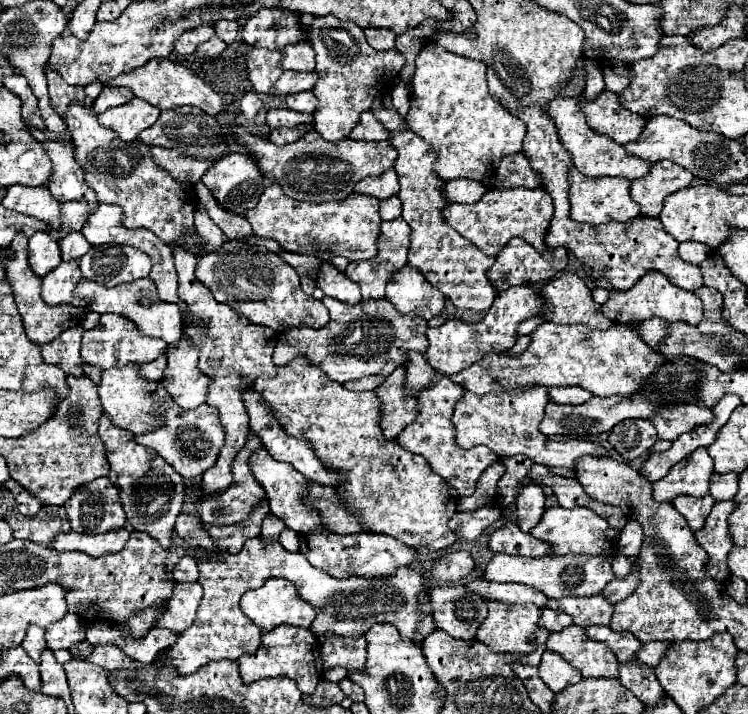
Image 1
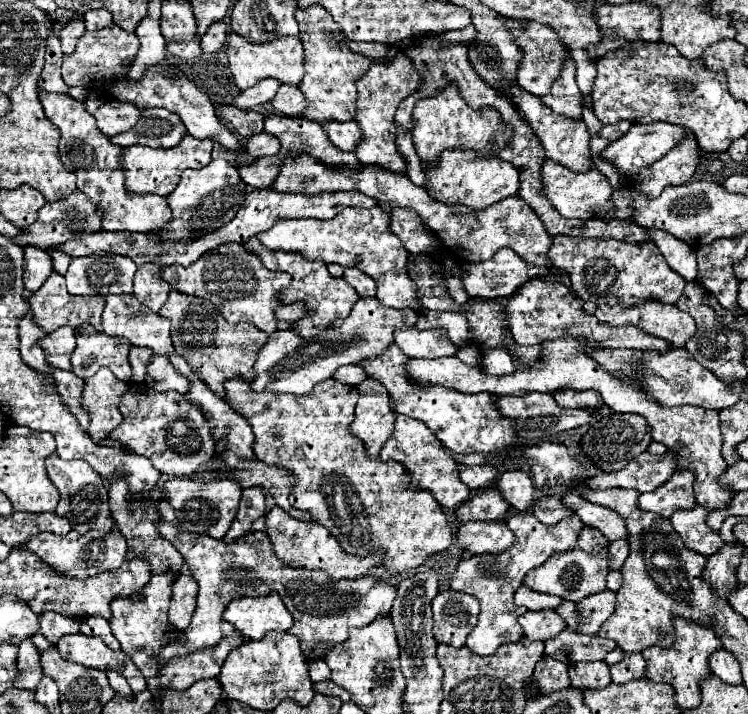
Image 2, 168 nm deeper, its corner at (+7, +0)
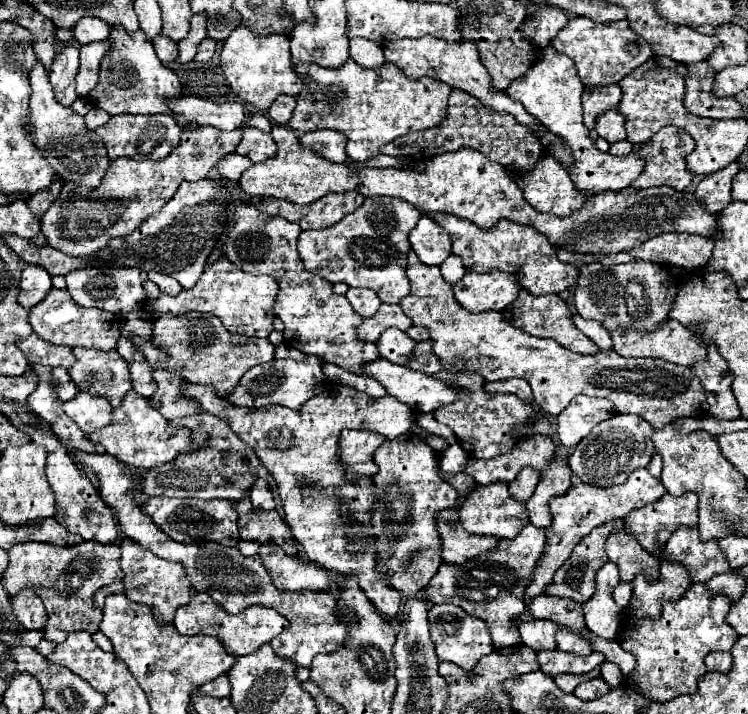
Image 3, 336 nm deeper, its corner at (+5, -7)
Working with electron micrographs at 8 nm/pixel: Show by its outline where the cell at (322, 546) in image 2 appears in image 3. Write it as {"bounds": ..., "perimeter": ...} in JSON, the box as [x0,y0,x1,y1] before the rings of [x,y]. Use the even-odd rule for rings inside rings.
{"bounds":[258,546,330,590],"perimeter":[[[260,546],[258,556],[264,568],[270,572],[272,582],[280,590],[326,590],[330,572],[312,562],[304,562],[300,556],[286,556],[280,546]]]}

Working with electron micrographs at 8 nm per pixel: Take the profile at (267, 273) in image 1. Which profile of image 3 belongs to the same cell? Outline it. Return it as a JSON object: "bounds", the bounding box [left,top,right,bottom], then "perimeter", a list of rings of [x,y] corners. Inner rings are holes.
{"bounds":[146,256,278,338],"perimeter":[[[220,256],[208,270],[200,276],[194,288],[182,290],[178,296],[168,296],[160,292],[158,298],[148,300],[146,308],[152,312],[152,318],[158,318],[162,314],[182,316],[192,310],[196,312],[208,312],[222,320],[222,324],[232,334],[244,334],[244,336],[258,336],[268,338],[268,334],[274,330],[274,300],[278,294],[276,280],[272,276],[252,276],[244,274],[240,268],[236,268],[228,258]]]}

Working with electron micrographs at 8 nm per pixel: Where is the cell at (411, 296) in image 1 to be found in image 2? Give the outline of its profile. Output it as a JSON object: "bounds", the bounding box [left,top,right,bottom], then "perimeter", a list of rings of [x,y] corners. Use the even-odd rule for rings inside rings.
{"bounds":[256,207,420,311],"perimeter":[[[344,207],[334,219],[278,219],[270,231],[256,235],[268,249],[294,251],[304,259],[322,259],[324,263],[340,263],[342,267],[358,267],[376,281],[376,297],[394,309],[410,307],[420,311],[418,287],[406,271],[408,251],[402,247],[400,239],[388,229],[388,213],[382,207],[362,209]]]}

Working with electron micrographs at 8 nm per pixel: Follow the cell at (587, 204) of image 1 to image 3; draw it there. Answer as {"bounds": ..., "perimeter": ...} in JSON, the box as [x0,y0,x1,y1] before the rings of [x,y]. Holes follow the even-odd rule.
{"bounds":[506,156,588,216],"perimeter":[[[552,156],[540,158],[540,162],[536,162],[536,166],[532,170],[528,170],[520,176],[518,176],[516,166],[508,166],[506,174],[520,186],[526,202],[538,212],[554,212],[556,216],[570,216],[574,210],[578,210],[588,200],[588,196],[574,190],[566,168],[560,166],[560,162],[556,162],[556,158],[552,158]]]}

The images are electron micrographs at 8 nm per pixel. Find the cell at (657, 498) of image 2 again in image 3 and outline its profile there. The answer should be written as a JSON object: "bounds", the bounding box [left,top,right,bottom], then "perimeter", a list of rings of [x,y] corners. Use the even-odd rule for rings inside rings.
{"bounds":[624,492,698,556],"perimeter":[[[692,492],[682,494],[682,496],[664,494],[660,500],[652,502],[650,506],[644,506],[640,510],[630,512],[624,518],[624,522],[626,522],[626,532],[632,534],[644,550],[648,550],[652,556],[660,556],[660,550],[668,542],[672,532],[676,532],[680,526],[696,528],[696,524],[698,524],[698,498]]]}

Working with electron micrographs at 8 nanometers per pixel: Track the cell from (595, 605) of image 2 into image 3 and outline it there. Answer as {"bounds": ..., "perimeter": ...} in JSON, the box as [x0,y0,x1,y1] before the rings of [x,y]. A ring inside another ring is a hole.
{"bounds":[556,628,592,656],"perimeter":[[[558,628],[558,632],[556,632],[556,646],[558,646],[558,650],[570,652],[576,656],[592,654],[592,646],[582,636],[576,636],[564,628]]]}

